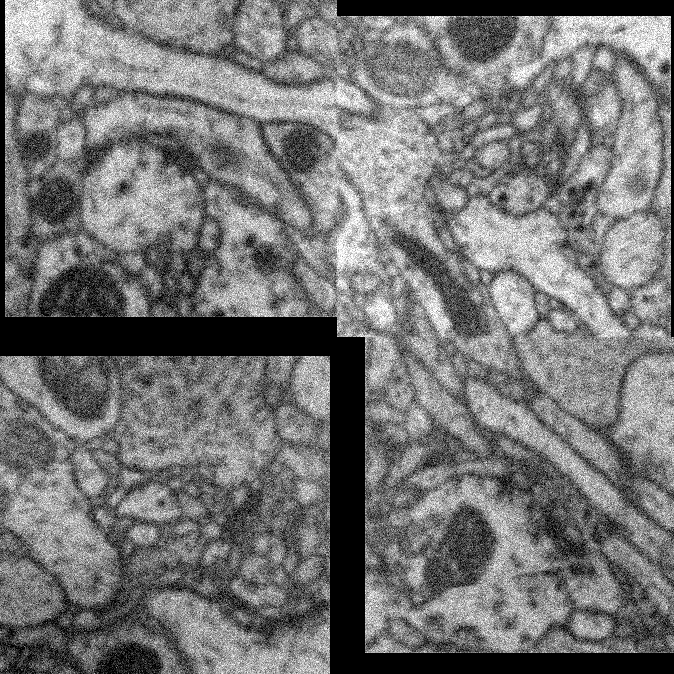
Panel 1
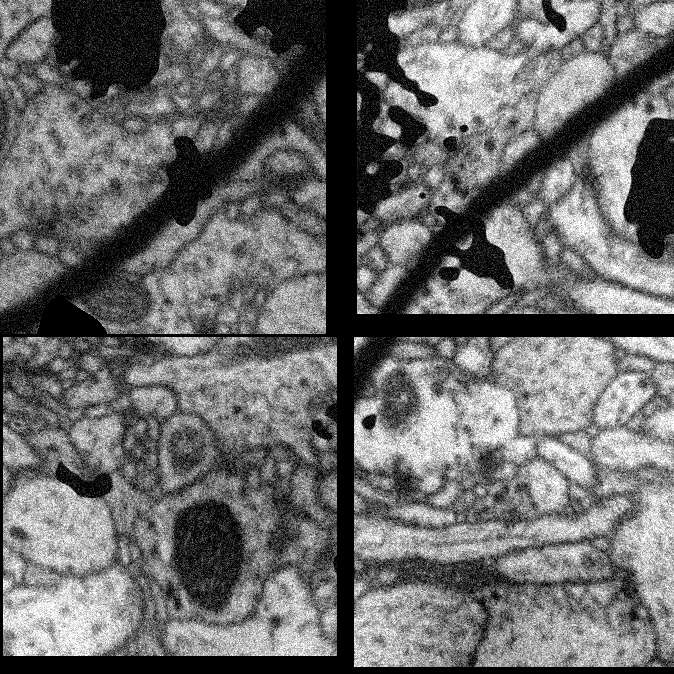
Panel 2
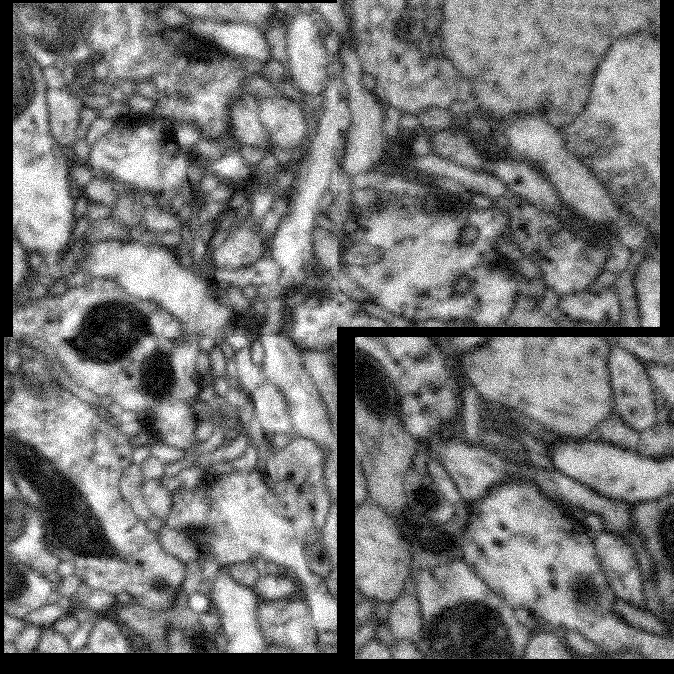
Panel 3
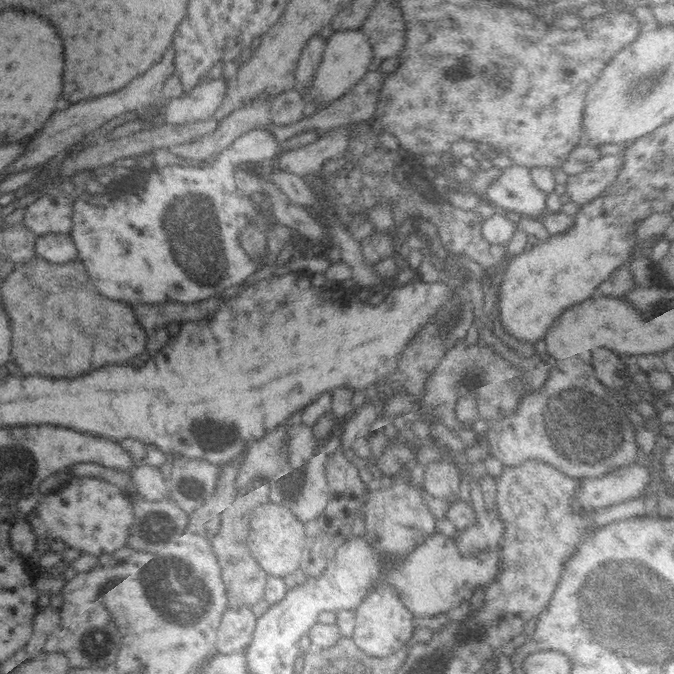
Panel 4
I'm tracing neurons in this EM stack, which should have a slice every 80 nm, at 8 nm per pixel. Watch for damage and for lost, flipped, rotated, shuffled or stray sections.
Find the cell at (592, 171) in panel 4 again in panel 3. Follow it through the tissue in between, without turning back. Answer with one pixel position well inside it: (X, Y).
(63, 108)

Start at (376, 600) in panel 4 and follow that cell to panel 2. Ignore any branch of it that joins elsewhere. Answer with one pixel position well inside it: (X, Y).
(493, 9)

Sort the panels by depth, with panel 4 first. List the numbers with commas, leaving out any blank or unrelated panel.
4, 1, 2, 3

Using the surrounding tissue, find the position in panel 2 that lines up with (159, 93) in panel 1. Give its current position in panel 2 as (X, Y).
(612, 279)

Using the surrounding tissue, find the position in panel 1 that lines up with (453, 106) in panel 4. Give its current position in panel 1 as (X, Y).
(221, 440)

